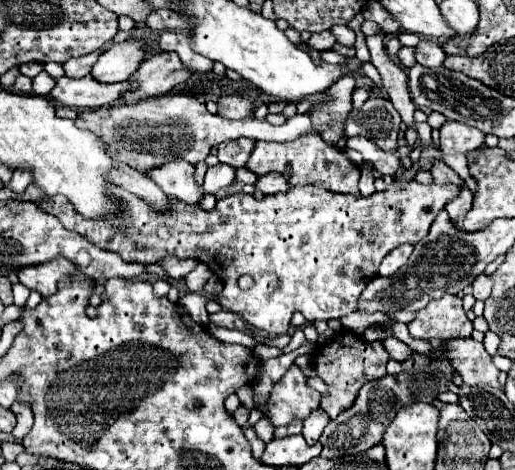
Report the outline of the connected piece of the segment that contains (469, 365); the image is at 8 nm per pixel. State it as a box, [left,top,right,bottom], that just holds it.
[447,339,499,387]

